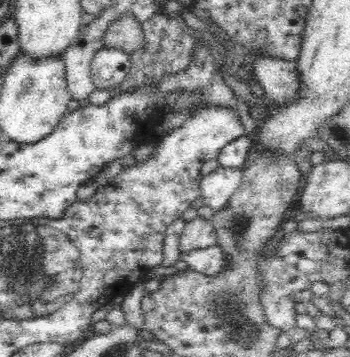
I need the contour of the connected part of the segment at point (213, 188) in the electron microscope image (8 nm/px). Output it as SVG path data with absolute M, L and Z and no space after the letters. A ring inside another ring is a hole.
M219 166L200 181L200 196L205 205L209 205L213 211L219 211L225 207L229 197L242 182L242 169L239 167Z

